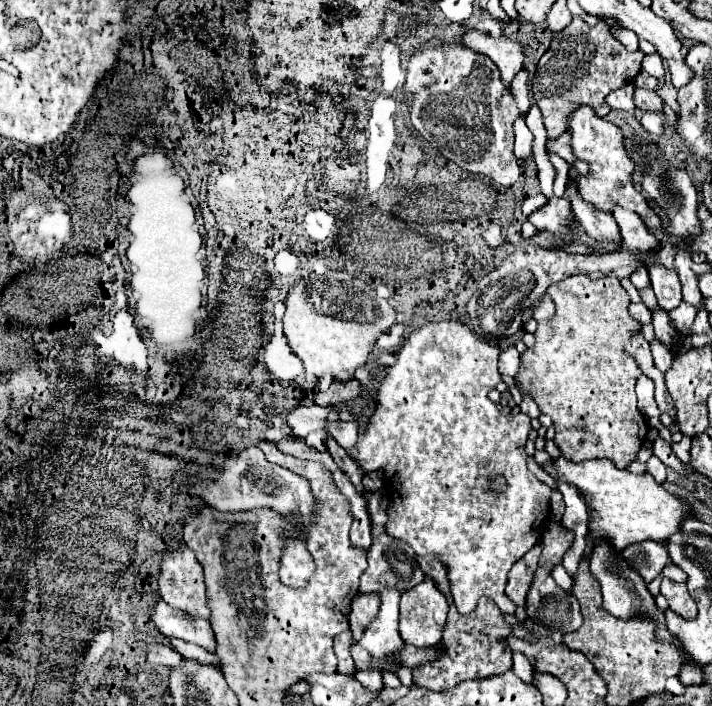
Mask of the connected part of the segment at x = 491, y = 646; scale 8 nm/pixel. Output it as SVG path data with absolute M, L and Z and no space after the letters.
M480 598L478 606L470 614L458 614L450 602L448 622L444 626L442 646L444 652L438 660L414 668L414 684L428 690L448 690L464 680L482 680L494 674L502 674L512 668L512 650L508 646L510 626L502 620L502 612L488 598Z

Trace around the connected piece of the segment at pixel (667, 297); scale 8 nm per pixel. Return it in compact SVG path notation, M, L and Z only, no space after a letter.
M660 262L646 264L654 294L658 298L658 304L664 310L674 310L682 302L682 284L678 282L678 274L674 270L668 270L666 266L660 266Z

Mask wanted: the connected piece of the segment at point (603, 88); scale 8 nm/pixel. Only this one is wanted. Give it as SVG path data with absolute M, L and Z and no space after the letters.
M574 18L572 24L560 34L554 34L548 52L540 58L538 70L530 80L532 102L542 110L548 140L554 140L566 132L568 114L580 104L594 108L598 116L606 116L610 108L604 98L636 78L644 56L646 54L642 50L628 52L622 42L610 34L604 20L590 28L584 20Z

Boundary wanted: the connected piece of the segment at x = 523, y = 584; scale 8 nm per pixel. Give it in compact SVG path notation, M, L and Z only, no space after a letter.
M542 540L522 560L518 560L518 564L514 564L508 574L506 594L518 606L518 610L516 610L518 620L526 618L526 596L528 596L528 590L532 586L532 580L534 580L534 574L538 568L540 554L542 554Z

